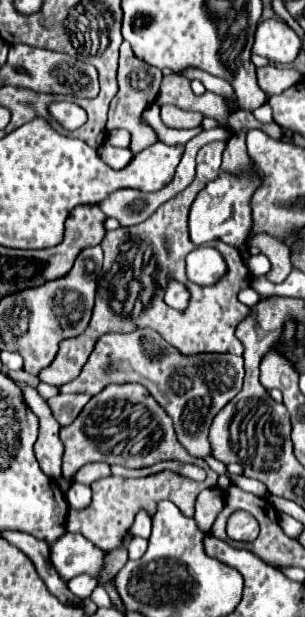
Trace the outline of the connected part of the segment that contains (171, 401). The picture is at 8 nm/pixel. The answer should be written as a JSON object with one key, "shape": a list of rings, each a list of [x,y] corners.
{"shape":[[[137,328],[135,332],[129,332],[129,334],[111,332],[97,340],[95,350],[91,352],[81,374],[69,384],[59,386],[61,394],[57,395],[55,386],[49,386],[43,382],[37,386],[37,392],[45,400],[55,396],[48,399],[47,403],[55,419],[65,426],[79,416],[79,412],[90,400],[90,396],[95,396],[107,384],[125,384],[125,382],[143,384],[173,418],[175,432],[183,448],[191,456],[203,458],[203,454],[211,454],[207,434],[215,414],[241,390],[243,358],[235,354],[199,354],[199,356],[185,358],[173,346],[169,346],[161,338],[161,334],[155,330]]]}

